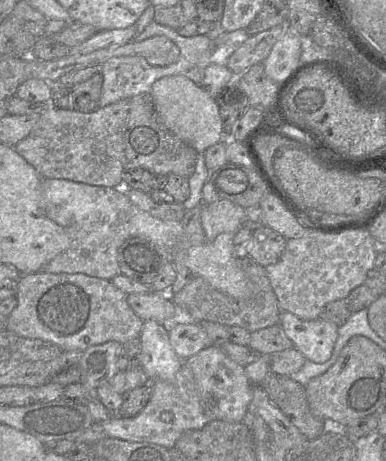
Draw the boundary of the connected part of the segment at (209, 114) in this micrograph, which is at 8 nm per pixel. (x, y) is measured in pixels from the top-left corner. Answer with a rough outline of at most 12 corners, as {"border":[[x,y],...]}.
{"border":[[182,75],[150,95],[164,126],[197,153],[225,140],[216,100]]}

